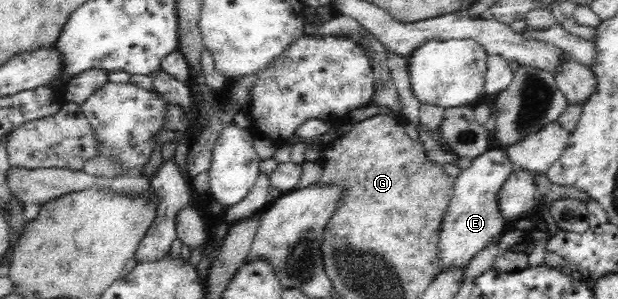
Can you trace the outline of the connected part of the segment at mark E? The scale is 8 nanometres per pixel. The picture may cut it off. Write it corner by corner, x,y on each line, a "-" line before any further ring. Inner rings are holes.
491,146
487,152
483,152
483,154
474,158
471,166
458,174
455,181
455,192
447,207
440,230
439,269
436,270
436,274
439,274
441,271
450,270
451,267
466,268
469,261
473,260
493,238
501,236
507,230
507,222
503,220
501,209
499,209
498,197
503,183
509,178
509,174
516,169
517,166
509,159
505,149
500,146

